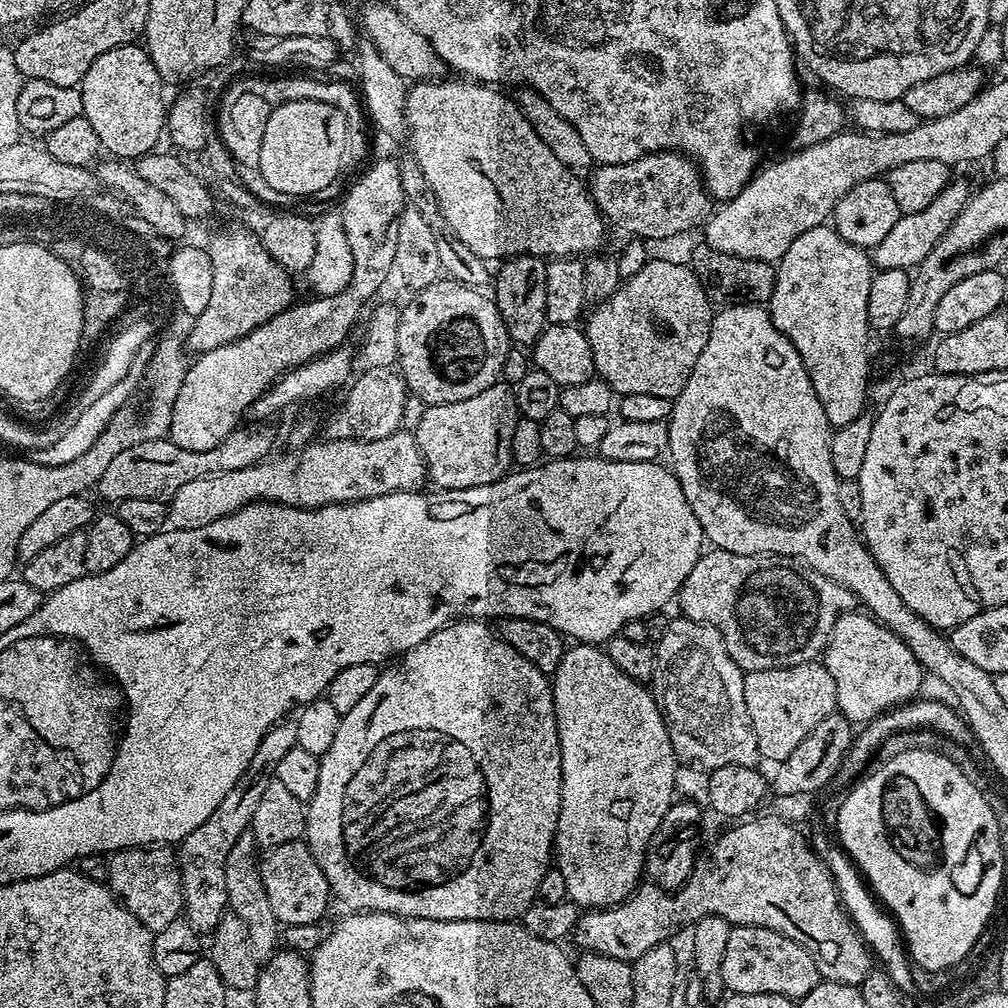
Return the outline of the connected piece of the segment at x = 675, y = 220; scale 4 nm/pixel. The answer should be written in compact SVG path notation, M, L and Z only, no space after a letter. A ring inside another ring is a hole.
M648 152L634 162L621 164L601 164L591 169L592 200L600 209L609 225L617 224L620 228L632 232L633 237L645 242L668 240L671 236L680 236L691 228L699 229L707 221L714 208L714 201L704 186L704 177L695 160L682 152Z

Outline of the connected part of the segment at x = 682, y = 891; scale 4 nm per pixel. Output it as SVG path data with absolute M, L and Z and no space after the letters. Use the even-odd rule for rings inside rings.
M759 816L737 823L740 824L737 828L722 833L709 848L707 845L706 851L697 859L690 878L682 888L669 890L651 882L644 882L621 904L585 911L576 923L574 940L581 944L581 949L631 962L646 954L646 950L665 943L671 932L684 927L687 929L707 916L721 916L733 926L769 928L781 932L812 955L825 981L860 985L868 973L873 971L874 956L845 911L834 877L817 856L809 844L809 837L803 831L800 833L794 825L787 824L776 816Z

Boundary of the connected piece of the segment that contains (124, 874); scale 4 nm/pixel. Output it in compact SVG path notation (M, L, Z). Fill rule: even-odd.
M149 846L147 848L124 848L121 852L111 853L108 861L110 874L106 881L112 890L113 896L124 905L142 926L155 934L161 932L170 922L181 919L184 910L184 891L182 890L182 874L180 873L180 862L177 853L168 846Z

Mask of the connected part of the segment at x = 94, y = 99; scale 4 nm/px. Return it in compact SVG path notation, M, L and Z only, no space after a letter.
M123 44L114 50L106 50L98 58L94 58L94 66L86 70L86 74L80 79L80 93L82 94L82 110L84 117L94 126L94 134L98 134L101 149L105 153L116 158L139 158L153 151L156 144L162 140L162 133L166 128L166 96L164 100L164 89L166 84L154 62L148 56L143 47L136 44Z

